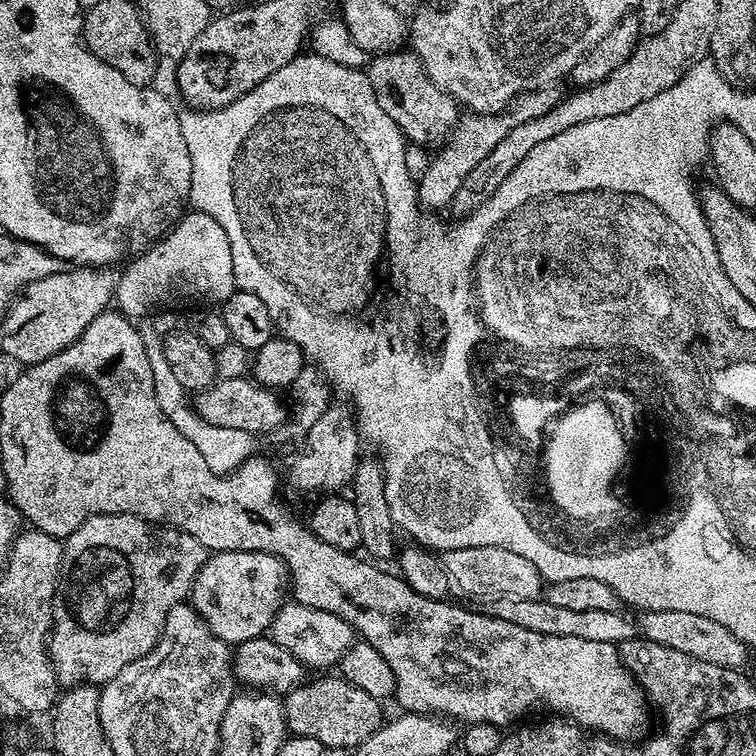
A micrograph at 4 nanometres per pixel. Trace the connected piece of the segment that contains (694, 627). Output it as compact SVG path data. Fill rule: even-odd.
M644 610L639 613L638 632L643 639L658 642L660 646L670 646L690 654L702 662L714 662L714 666L743 669L748 660L750 649L730 630L712 618L702 618L702 614L690 614L687 610Z

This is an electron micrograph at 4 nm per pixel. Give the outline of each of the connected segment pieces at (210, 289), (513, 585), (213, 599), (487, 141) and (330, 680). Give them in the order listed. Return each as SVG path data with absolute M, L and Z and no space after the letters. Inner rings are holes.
M185 211L179 222L173 224L156 243L151 244L145 252L133 255L123 265L124 273L120 280L118 276L114 284L115 307L123 316L139 318L156 314L159 308L172 308L175 304L223 305L224 300L237 291L234 262L230 254L230 238L226 238L226 230L218 226L216 219L205 212Z
M466 546L443 553L444 573L448 575L449 585L464 596L509 596L515 600L539 600L546 588L546 581L539 570L514 550L502 550L502 546Z
M214 552L198 570L192 583L190 603L202 622L216 635L218 640L230 646L250 642L250 638L265 635L271 629L272 620L278 610L286 603L284 587L289 587L290 576L284 573L286 564L275 552Z
M547 87L533 93L523 93L518 96L510 107L498 115L478 115L476 113L464 112L457 117L457 122L452 128L452 133L448 137L445 146L439 147L437 152L429 159L426 174L419 177L417 181L417 201L423 209L438 210L447 209L454 198L454 194L461 188L466 174L470 174L506 138L506 134L514 126L522 125L526 121L532 121L536 117L541 117L557 104L560 94L557 89Z
M332 674L321 675L324 676L321 680L305 679L304 683L283 697L284 723L291 735L318 738L324 749L354 750L380 729L381 701L370 698L366 690L358 690L358 686L346 682L339 675L328 675Z

